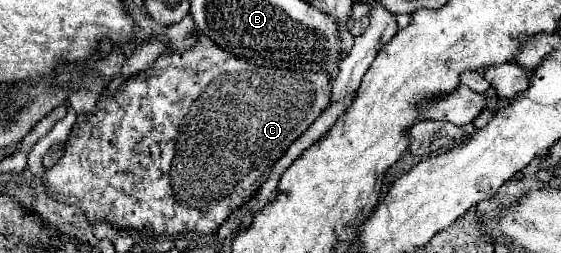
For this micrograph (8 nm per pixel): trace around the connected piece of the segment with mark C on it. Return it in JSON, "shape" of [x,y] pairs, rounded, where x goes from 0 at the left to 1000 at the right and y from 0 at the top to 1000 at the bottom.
{"shape":[[[353,138],[353,170],[321,209],[292,209],[285,217],[271,265],[246,289],[239,312],[225,320],[217,360],[207,360],[196,383],[182,383],[164,455],[143,455],[135,494],[157,494],[157,510],[132,510],[125,534],[125,565],[118,573],[114,621],[93,660],[78,676],[82,723],[89,723],[103,763],[111,802],[135,802],[157,858],[160,881],[171,866],[189,866],[203,897],[235,897],[260,921],[321,921],[321,913],[357,913],[381,921],[396,874],[410,858],[417,826],[435,810],[463,731],[478,708],[485,652],[510,605],[510,589],[553,502],[553,486],[570,455],[570,439],[585,415],[588,383],[588,304],[581,289],[528,289],[528,281],[499,281],[485,265],[456,265],[446,257],[442,233],[424,233],[406,202],[381,178],[367,138]]]}

